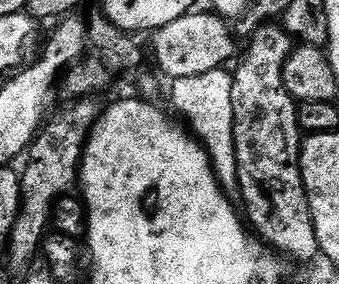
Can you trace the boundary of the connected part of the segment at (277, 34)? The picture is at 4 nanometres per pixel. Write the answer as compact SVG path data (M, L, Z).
M267 22L256 28L259 29L247 48L247 57L240 62L239 69L234 69L233 72L233 138L239 175L237 192L238 195L243 195L243 200L247 203L246 219L258 239L288 261L311 260L314 256L318 257L320 251L315 227L311 221L309 198L303 188L303 175L299 169L299 109L297 101L287 92L283 77L283 67L292 54L293 41L287 29L278 23Z

